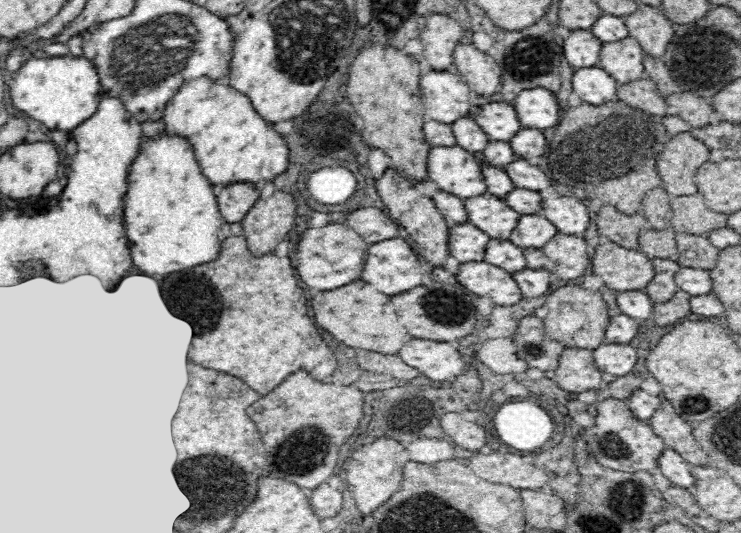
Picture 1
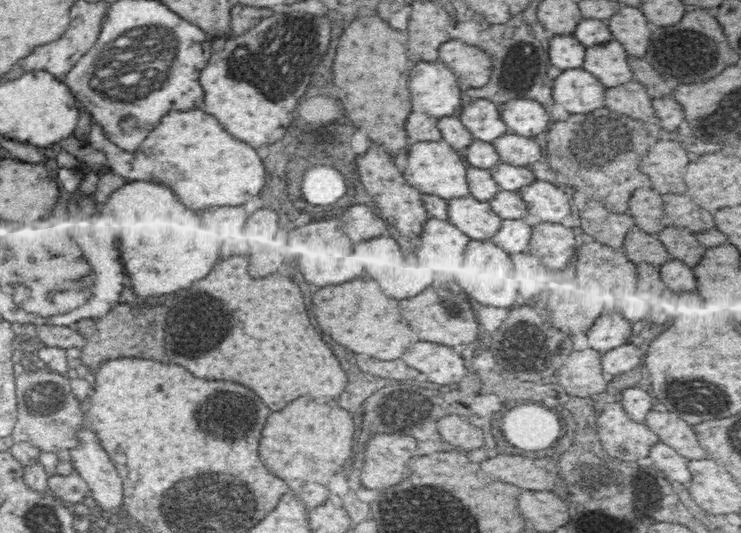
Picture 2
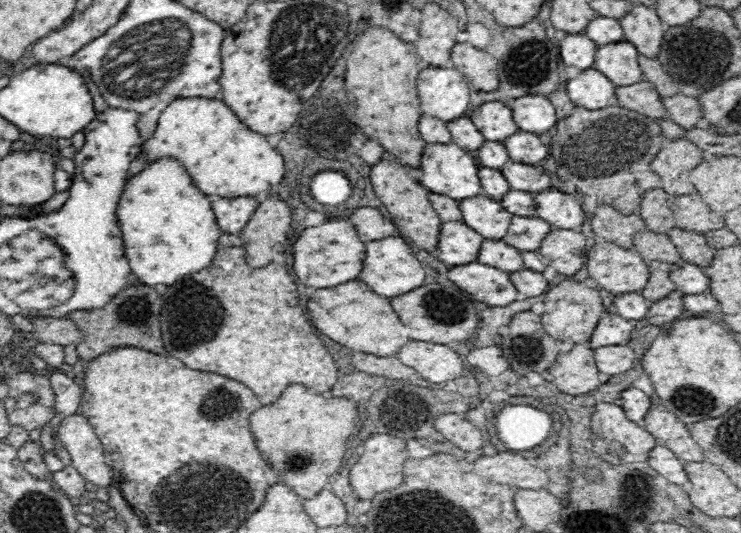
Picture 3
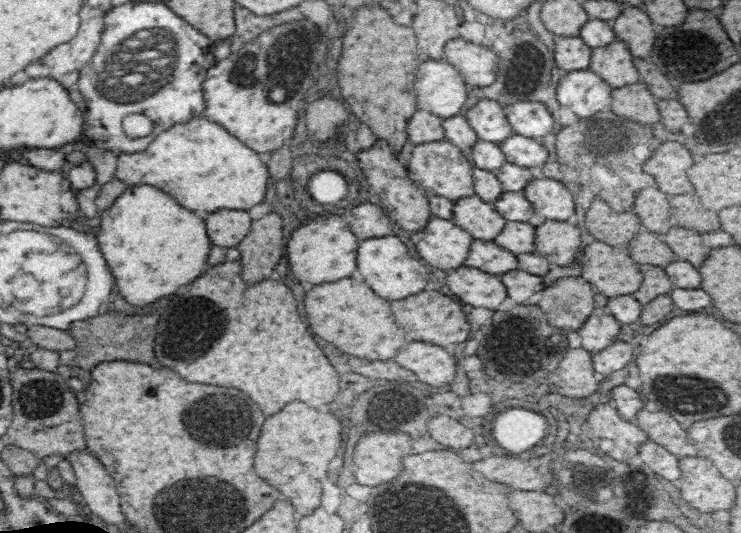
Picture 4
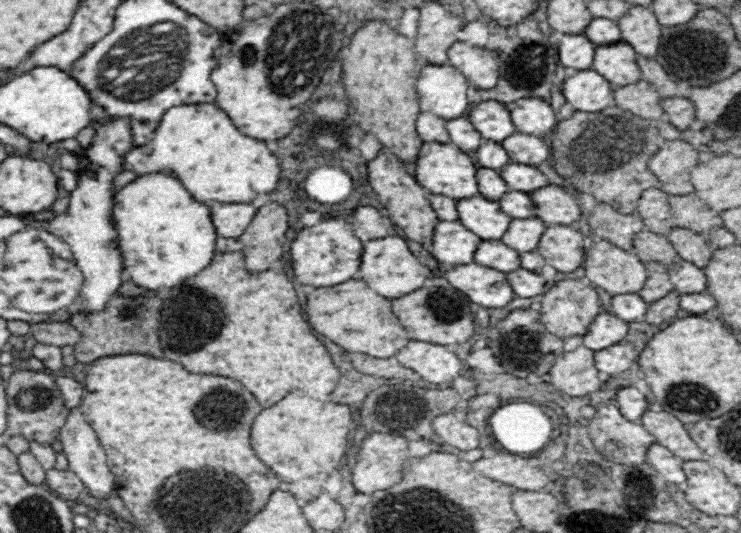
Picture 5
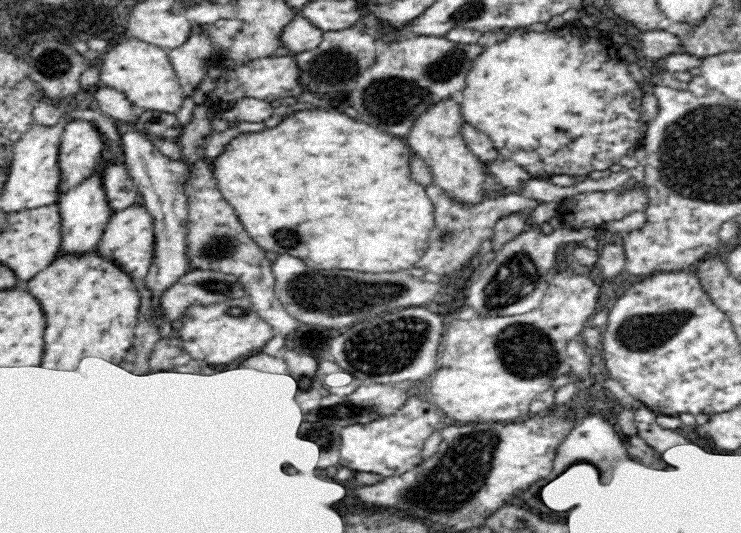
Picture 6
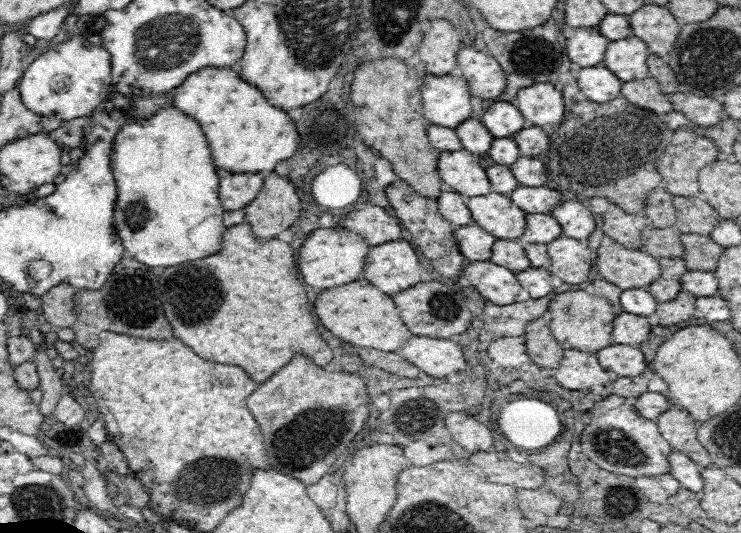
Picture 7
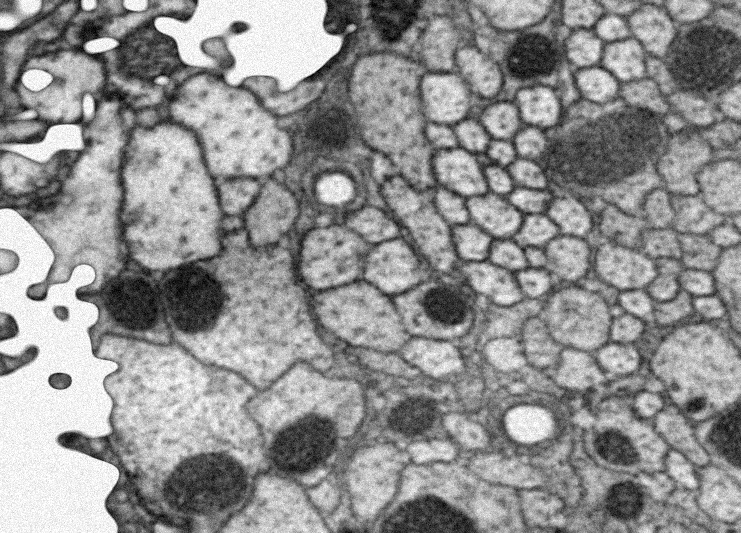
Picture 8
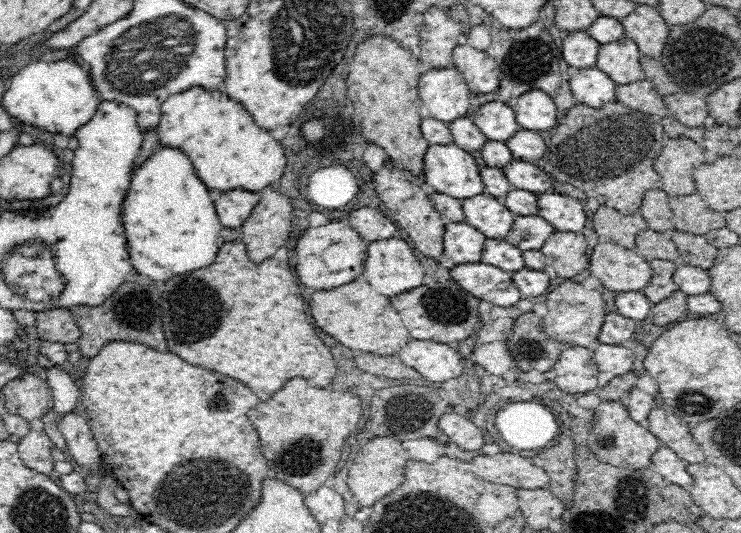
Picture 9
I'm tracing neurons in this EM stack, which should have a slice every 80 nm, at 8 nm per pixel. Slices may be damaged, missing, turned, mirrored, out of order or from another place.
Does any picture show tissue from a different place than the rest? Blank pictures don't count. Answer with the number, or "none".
6

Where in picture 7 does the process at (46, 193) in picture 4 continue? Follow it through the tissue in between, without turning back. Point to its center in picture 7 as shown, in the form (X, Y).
(25, 163)

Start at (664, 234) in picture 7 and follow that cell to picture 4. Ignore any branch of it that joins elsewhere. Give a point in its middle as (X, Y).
(647, 248)

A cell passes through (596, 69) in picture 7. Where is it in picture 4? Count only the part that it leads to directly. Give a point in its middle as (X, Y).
(586, 94)

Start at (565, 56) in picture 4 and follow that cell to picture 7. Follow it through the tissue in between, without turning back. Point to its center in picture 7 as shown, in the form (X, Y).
(587, 48)

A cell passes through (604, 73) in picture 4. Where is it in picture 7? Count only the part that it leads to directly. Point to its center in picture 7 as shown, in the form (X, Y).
(628, 58)

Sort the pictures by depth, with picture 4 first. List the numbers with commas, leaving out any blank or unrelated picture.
4, 2, 5, 3, 9, 1, 8, 7

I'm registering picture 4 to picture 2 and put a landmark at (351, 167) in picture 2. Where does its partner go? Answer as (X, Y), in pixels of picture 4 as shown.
(358, 167)

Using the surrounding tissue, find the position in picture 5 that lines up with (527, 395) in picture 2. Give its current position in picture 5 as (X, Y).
(520, 395)

